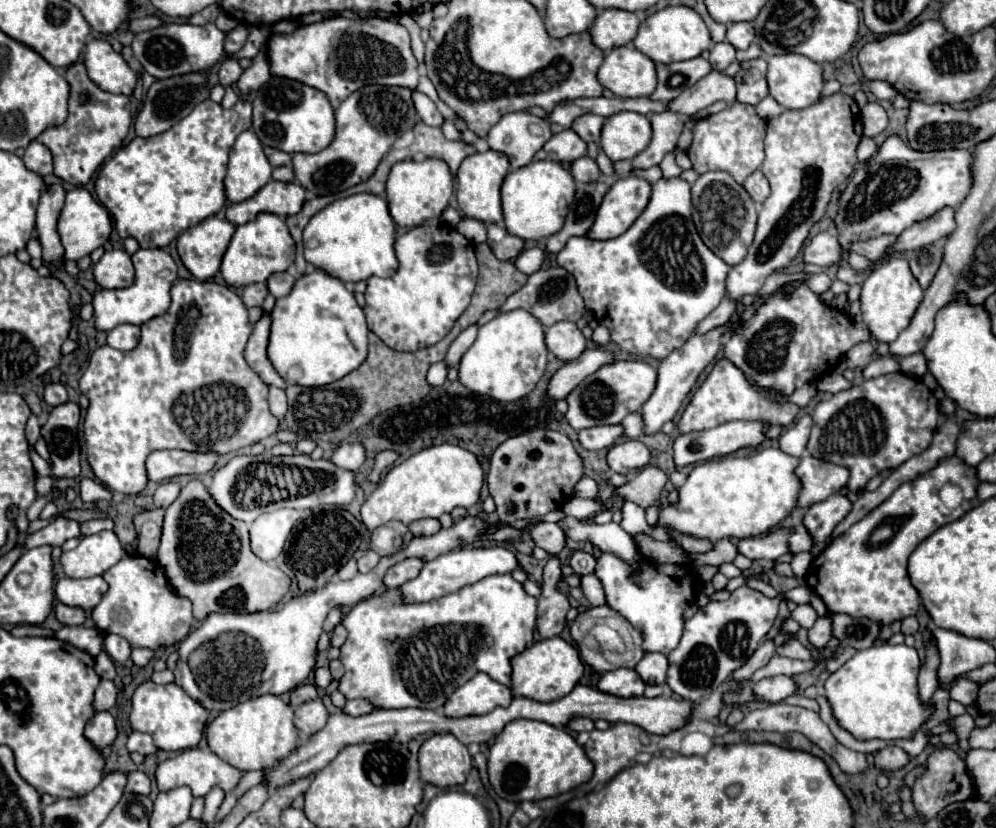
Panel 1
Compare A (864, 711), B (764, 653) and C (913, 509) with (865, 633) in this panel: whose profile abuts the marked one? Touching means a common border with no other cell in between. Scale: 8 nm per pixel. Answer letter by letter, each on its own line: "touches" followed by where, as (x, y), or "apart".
A: touches (865, 649)
B: apart
C: touches (859, 617)

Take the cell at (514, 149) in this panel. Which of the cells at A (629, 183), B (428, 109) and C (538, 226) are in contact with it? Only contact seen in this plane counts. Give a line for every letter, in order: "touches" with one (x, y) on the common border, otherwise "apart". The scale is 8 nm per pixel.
A: apart
B: apart
C: touches (522, 166)

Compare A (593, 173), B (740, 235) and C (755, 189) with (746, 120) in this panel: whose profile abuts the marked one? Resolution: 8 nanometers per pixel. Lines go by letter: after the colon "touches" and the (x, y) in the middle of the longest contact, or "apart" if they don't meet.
A: apart
B: touches (726, 171)
C: touches (750, 175)

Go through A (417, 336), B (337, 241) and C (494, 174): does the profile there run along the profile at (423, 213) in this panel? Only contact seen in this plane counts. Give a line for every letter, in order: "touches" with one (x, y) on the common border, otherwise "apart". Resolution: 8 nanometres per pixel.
A: touches (423, 225)
B: touches (389, 211)
C: touches (454, 186)

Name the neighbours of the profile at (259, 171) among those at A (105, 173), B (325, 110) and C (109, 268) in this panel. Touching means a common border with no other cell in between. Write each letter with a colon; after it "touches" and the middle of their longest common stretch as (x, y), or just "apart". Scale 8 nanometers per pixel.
A: touches (227, 164)
B: touches (258, 137)
C: apart

